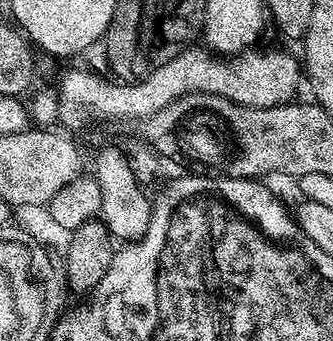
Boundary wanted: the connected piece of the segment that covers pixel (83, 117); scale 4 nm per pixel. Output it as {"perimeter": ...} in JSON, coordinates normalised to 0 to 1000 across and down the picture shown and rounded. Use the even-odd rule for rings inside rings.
{"perimeter":[[[583,129],[544,147],[505,176],[505,188],[468,199],[468,211],[420,240],[324,240],[270,205],[198,205],[174,240],[174,276],[162,264],[99,267],[102,290],[87,290],[84,331],[114,364],[162,364],[150,358],[177,346],[198,370],[258,370],[279,346],[306,358],[342,358],[351,346],[453,346],[480,317],[568,276],[646,276],[787,320],[880,302],[898,284],[895,261],[904,252],[910,261],[913,194],[892,155],[763,141],[745,164],[646,164],[628,144],[598,135]]]}

